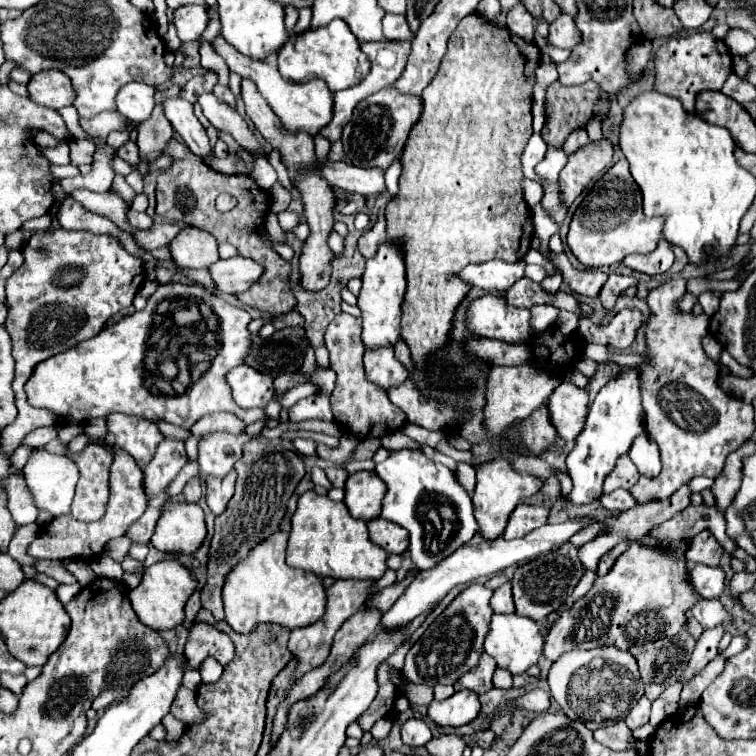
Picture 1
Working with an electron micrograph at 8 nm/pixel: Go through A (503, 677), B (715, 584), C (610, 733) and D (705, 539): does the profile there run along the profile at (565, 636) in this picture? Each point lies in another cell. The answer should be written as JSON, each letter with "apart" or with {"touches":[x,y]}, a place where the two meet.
{"A":"apart","B":{"touches":[690,583]},"C":"apart","D":{"touches":[684,555]}}

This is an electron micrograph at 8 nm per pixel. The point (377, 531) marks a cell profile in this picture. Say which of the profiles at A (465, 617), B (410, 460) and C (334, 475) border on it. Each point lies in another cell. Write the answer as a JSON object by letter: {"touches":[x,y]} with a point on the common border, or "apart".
{"A":"apart","B":{"touches":[400,526]},"C":"apart"}

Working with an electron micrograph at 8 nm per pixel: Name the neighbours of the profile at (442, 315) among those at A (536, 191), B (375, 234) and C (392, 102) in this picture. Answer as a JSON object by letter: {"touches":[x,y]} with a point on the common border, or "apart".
{"A":{"touches":[523,193]},"B":{"touches":[385,227]},"C":{"touches":[412,127]}}

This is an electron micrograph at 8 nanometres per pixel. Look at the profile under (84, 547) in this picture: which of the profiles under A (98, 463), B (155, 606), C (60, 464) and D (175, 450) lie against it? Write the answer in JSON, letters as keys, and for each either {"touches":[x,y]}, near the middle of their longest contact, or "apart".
{"A":{"touches":[108,497]},"B":"apart","C":{"touches":[62,515]},"D":{"touches":[144,487]}}

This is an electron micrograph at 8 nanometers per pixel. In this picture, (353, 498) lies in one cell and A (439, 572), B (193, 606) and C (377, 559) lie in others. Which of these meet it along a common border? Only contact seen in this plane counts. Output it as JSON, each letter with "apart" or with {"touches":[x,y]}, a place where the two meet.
{"A":"apart","B":"apart","C":{"touches":[351,514]}}

